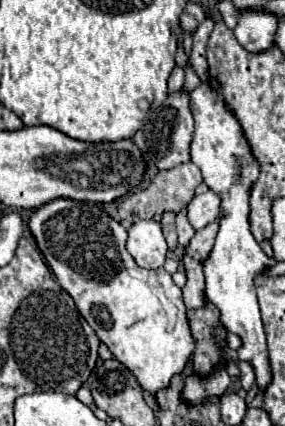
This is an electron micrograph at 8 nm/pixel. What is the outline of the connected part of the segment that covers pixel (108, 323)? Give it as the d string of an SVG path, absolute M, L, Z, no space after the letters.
M60 198L38 208L30 216L28 226L60 286L74 298L80 314L94 328L100 342L104 342L114 358L136 376L138 384L150 396L156 396L160 390L168 388L170 378L174 374L182 374L184 368L192 362L196 348L196 340L186 318L186 306L182 302L182 290L174 284L172 276L164 268L140 268L124 248L126 230L96 204Z

